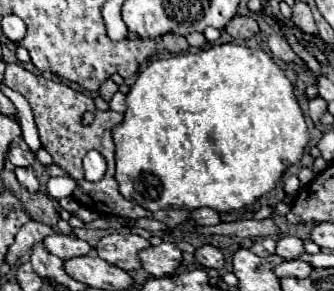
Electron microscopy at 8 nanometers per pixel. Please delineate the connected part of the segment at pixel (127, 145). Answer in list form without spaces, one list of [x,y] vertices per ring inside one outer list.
[[[218,44],[208,50],[196,50],[196,52],[184,52],[170,58],[154,60],[144,68],[130,92],[126,94],[126,112],[122,124],[112,128],[112,140],[116,144],[116,182],[120,184],[120,192],[126,200],[132,200],[140,204],[146,210],[162,210],[162,208],[182,208],[182,210],[196,210],[196,208],[212,208],[216,212],[232,212],[252,206],[256,200],[260,200],[264,194],[274,190],[276,182],[282,178],[288,166],[296,164],[304,148],[308,144],[308,128],[304,122],[304,114],[298,106],[298,100],[294,96],[294,86],[286,78],[286,74],[274,64],[270,54],[264,50],[252,50],[238,44]]]

